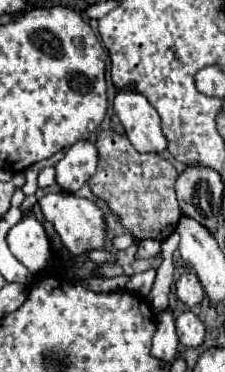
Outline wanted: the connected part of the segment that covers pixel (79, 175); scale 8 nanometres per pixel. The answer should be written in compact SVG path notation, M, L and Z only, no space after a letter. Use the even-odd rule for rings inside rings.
M90 141L74 143L56 163L56 183L64 193L76 193L96 171L98 152Z

